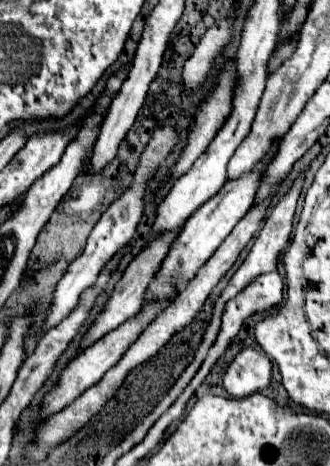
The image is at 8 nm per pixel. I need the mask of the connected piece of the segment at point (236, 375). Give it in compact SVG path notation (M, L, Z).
M245 348L229 364L223 376L223 386L231 398L245 398L269 388L271 376L273 376L271 360L265 354Z

